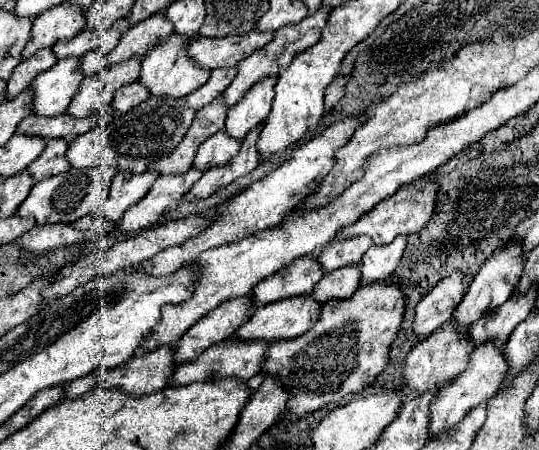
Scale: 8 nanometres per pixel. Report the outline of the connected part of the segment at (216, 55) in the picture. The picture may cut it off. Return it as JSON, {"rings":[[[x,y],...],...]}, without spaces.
{"rings":[[[249,32],[247,36],[225,36],[225,38],[197,38],[187,46],[187,54],[199,68],[229,68],[237,66],[239,60],[251,56],[251,52],[263,48],[273,40],[271,32]]]}

